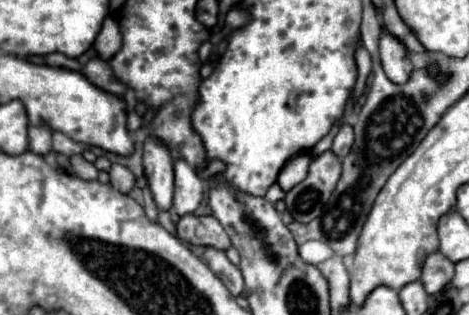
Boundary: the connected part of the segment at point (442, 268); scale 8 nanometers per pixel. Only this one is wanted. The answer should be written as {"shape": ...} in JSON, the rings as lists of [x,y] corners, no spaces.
{"shape":[[[439,251],[431,253],[425,263],[423,263],[423,271],[421,271],[421,283],[425,287],[425,291],[429,295],[433,293],[439,293],[449,281],[451,281],[451,275],[453,275],[453,263]]]}

